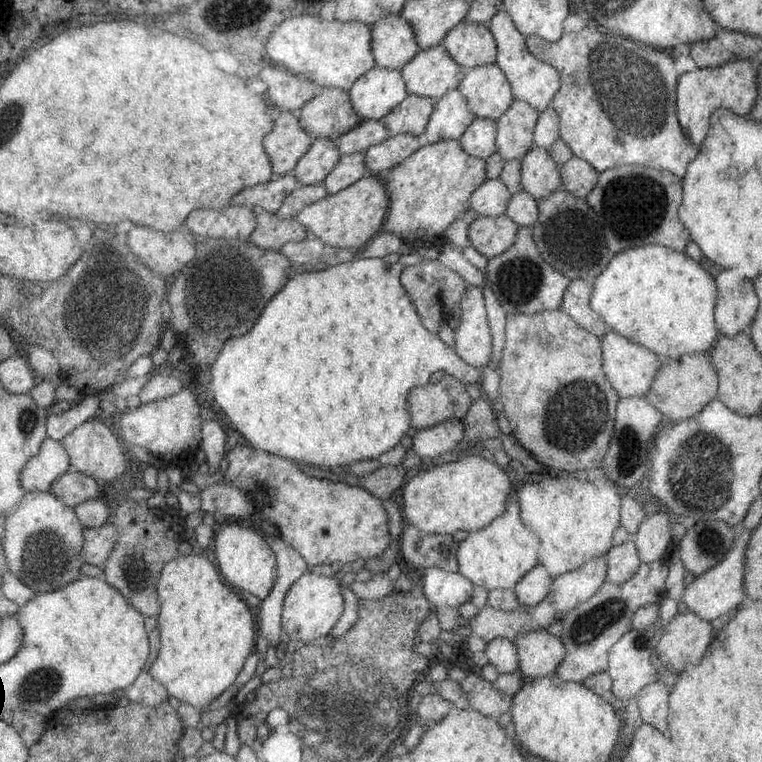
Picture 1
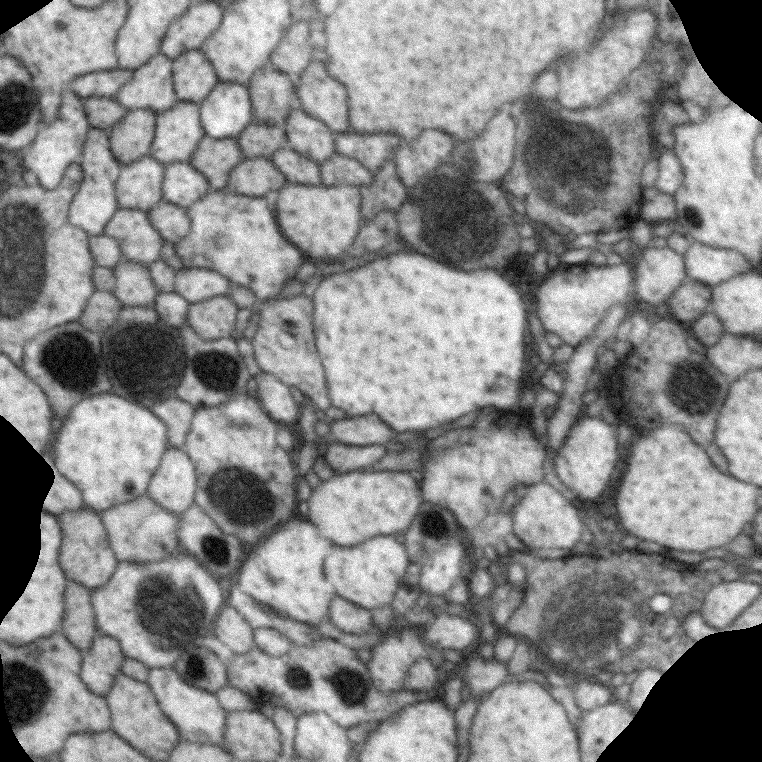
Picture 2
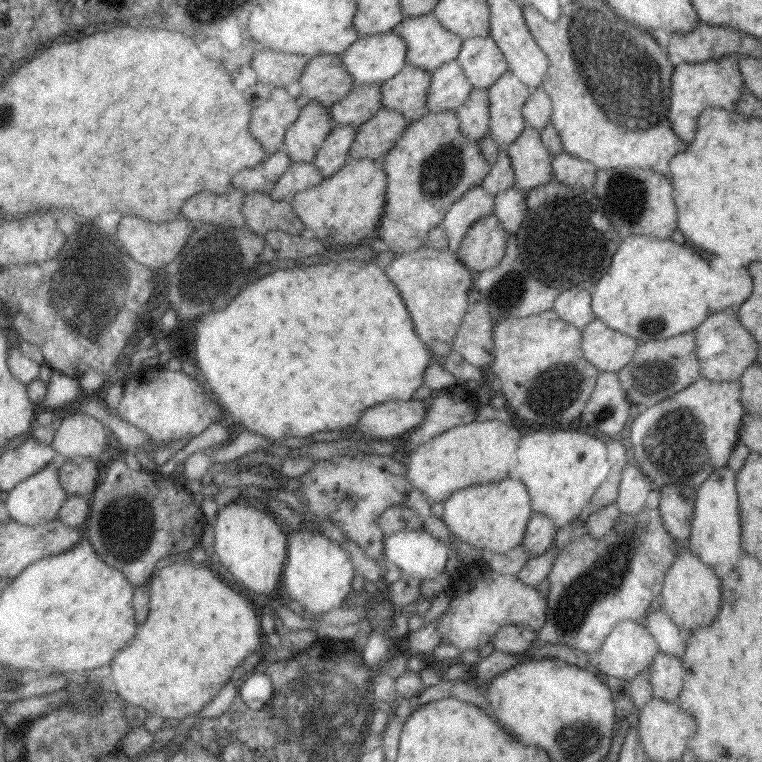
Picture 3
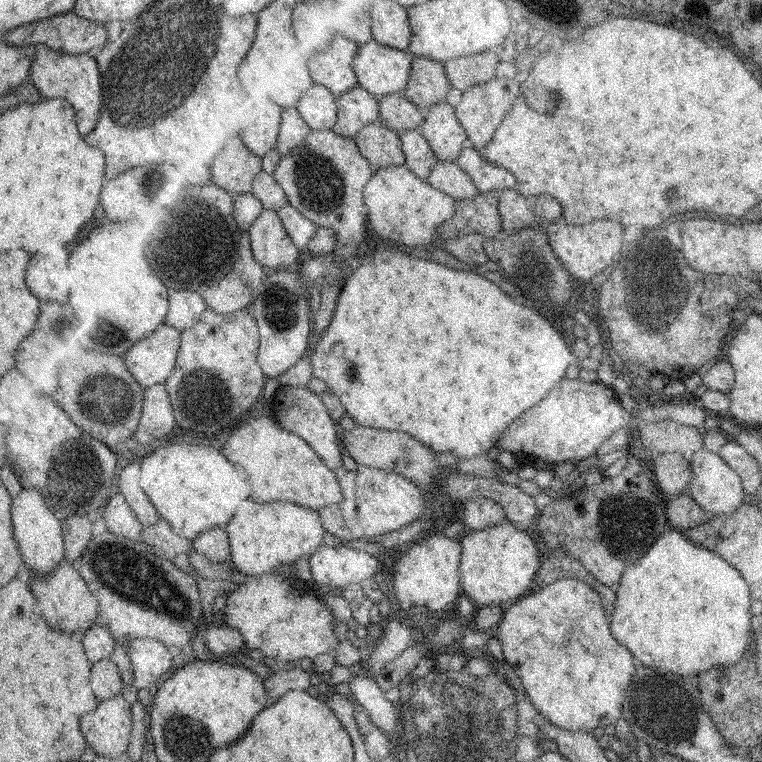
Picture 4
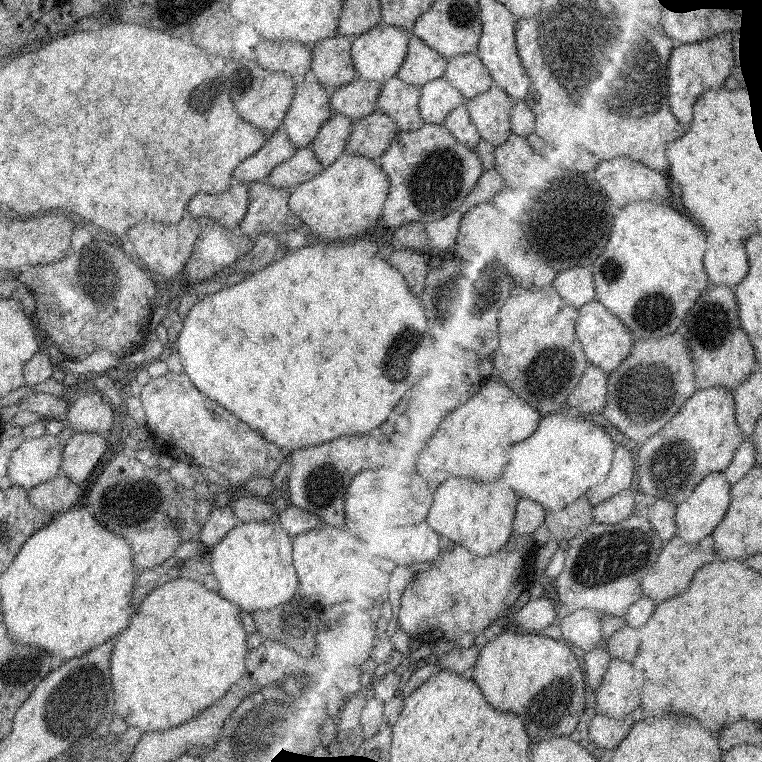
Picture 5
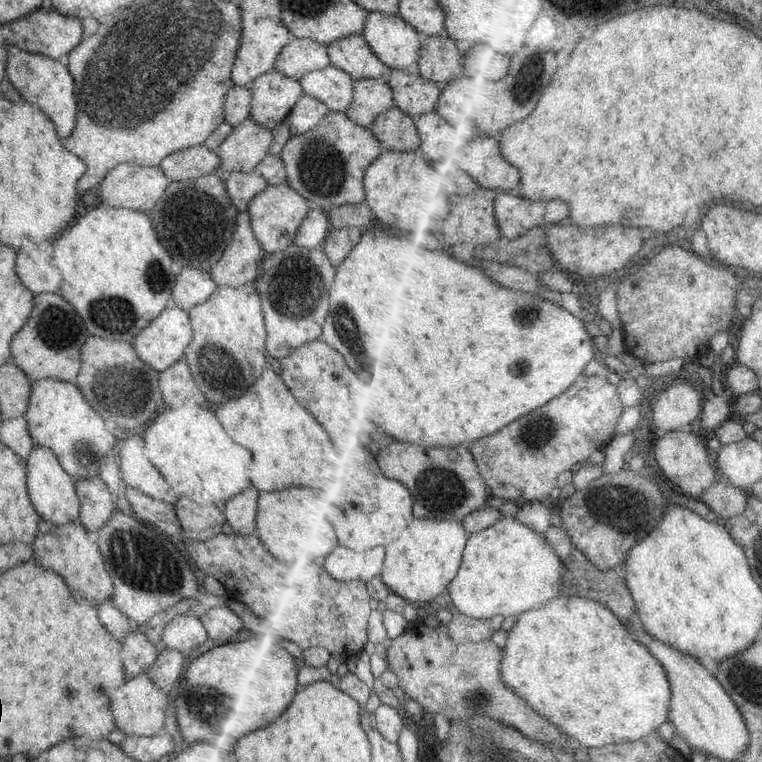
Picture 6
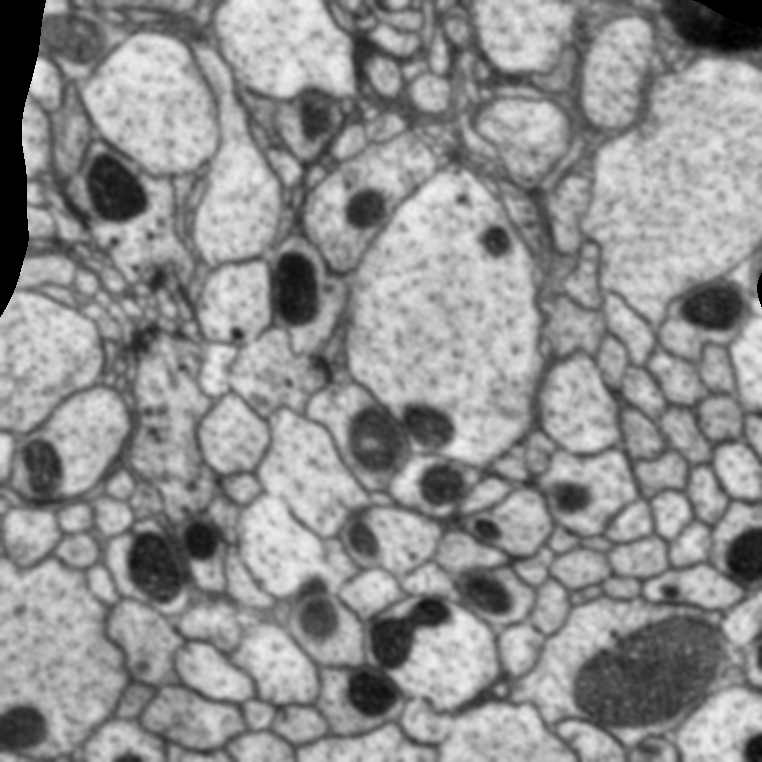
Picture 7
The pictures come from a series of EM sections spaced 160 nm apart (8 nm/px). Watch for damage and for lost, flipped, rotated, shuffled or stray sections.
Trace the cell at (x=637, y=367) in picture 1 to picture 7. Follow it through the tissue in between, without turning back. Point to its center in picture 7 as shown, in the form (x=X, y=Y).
(x=372, y=590)

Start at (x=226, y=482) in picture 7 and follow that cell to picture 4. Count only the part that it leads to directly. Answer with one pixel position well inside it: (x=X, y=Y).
(x=215, y=545)

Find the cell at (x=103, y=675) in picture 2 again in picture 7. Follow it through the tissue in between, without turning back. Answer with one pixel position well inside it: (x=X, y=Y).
(x=267, y=757)

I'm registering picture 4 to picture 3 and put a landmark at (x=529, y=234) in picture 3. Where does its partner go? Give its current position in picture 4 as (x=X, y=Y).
(x=227, y=236)

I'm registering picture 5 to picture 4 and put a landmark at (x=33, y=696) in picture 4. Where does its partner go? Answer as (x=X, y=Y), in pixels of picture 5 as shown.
(x=699, y=663)

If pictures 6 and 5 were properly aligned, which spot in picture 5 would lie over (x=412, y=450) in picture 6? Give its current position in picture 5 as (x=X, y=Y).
(x=343, y=443)

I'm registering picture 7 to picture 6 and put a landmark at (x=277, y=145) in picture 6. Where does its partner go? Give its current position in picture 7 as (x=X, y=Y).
(x=587, y=543)

